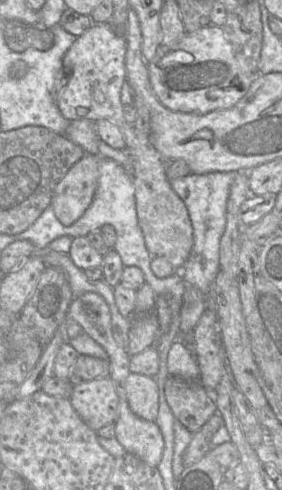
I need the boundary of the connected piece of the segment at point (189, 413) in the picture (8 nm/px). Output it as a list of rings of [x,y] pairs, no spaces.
[[[168,377],[165,396],[175,418],[193,434],[217,414],[213,394],[199,381]]]

